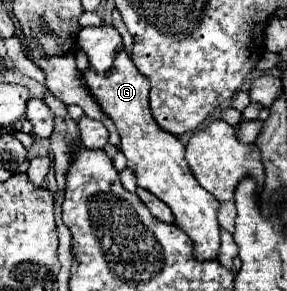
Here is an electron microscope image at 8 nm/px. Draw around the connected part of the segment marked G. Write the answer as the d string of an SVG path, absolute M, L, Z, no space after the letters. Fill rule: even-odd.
M122 49L108 73L86 69L82 75L104 113L116 123L120 133L120 151L126 155L128 167L136 173L138 187L154 193L172 209L174 225L184 229L192 239L196 259L218 259L220 225L216 221L216 211L220 203L204 187L200 187L200 183L192 175L184 159L184 145L180 143L180 139L154 123L148 103L148 79L136 69L132 57L126 53L126 49Z

